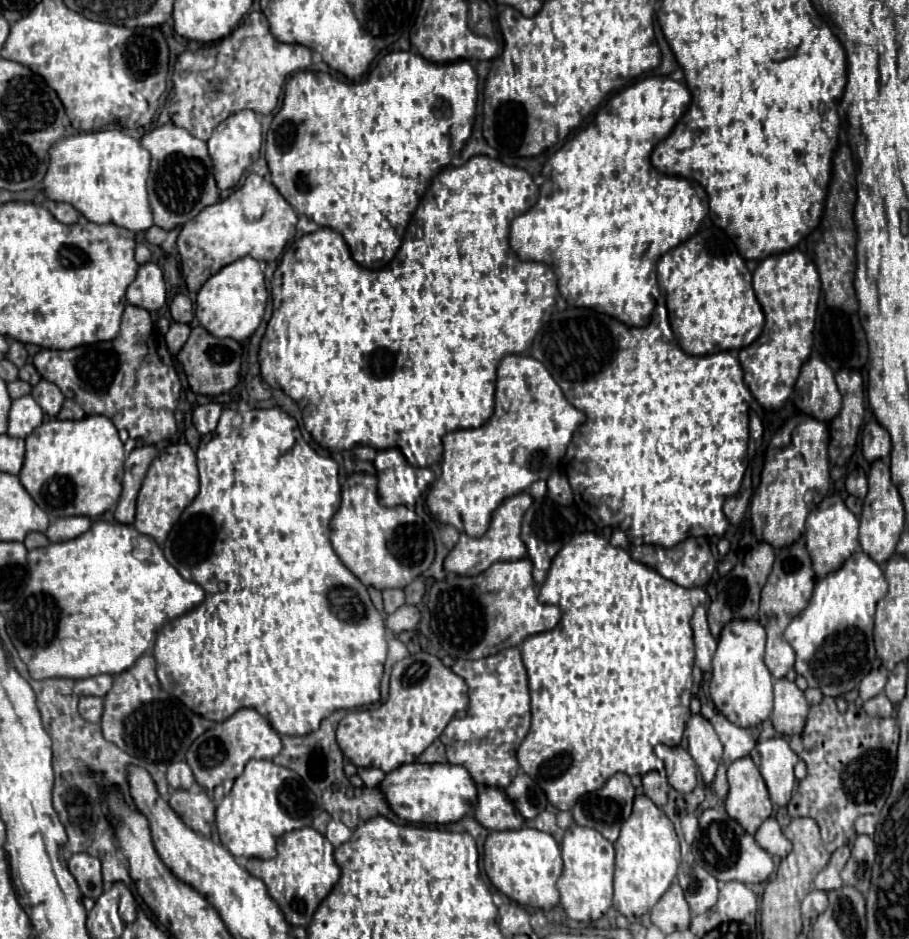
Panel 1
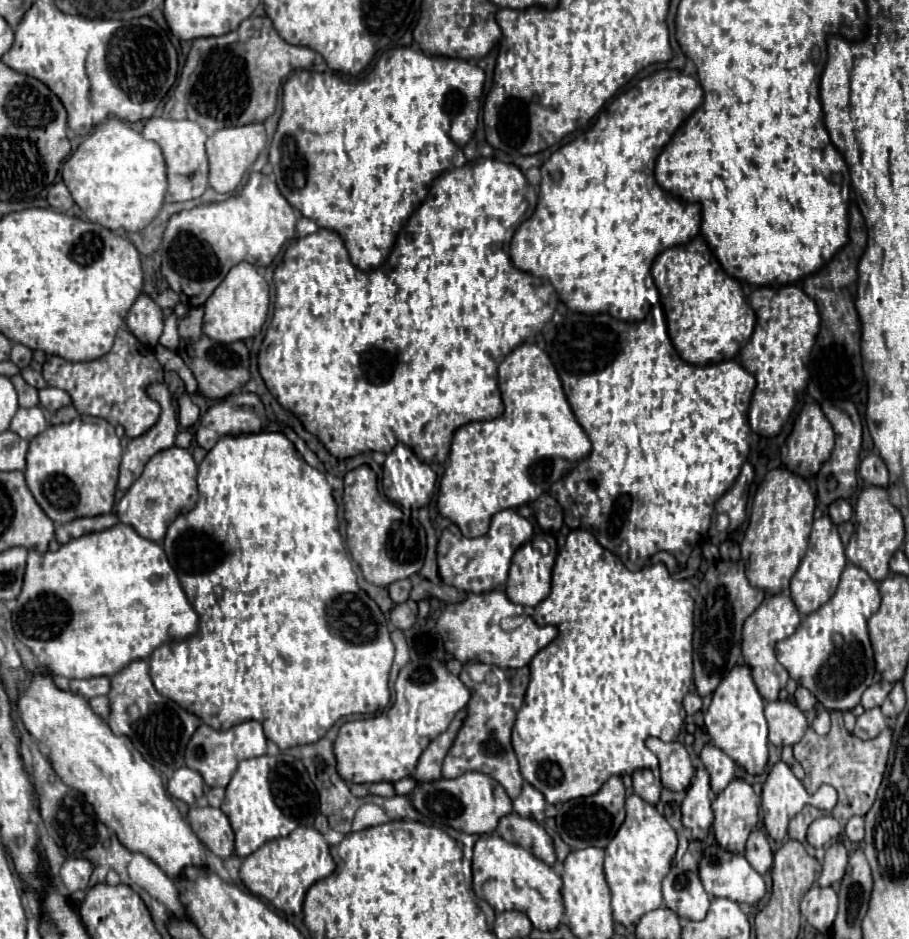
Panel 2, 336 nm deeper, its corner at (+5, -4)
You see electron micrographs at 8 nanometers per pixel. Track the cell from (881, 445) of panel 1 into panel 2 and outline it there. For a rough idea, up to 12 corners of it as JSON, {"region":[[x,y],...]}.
{"region":[[880,455],[860,463],[860,477],[876,487],[888,485],[888,469]]}

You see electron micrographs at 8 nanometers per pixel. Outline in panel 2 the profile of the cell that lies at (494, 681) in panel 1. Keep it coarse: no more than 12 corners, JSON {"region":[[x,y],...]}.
{"region":[[464,665],[468,717],[442,777],[480,771],[514,799],[510,743],[528,667]]}

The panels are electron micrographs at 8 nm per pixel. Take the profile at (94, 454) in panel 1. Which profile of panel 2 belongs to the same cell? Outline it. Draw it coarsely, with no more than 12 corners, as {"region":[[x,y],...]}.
{"region":[[76,417],[34,437],[26,483],[54,523],[110,513],[114,427]]}

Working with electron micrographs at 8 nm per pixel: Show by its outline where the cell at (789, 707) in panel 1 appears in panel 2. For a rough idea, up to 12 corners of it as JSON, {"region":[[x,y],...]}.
{"region":[[792,701],[766,703],[768,739],[796,745],[808,729]]}

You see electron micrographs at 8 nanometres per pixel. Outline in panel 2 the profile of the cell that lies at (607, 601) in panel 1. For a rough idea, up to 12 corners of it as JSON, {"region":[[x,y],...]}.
{"region":[[582,529],[534,607],[512,745],[548,803],[658,769],[692,585]]}

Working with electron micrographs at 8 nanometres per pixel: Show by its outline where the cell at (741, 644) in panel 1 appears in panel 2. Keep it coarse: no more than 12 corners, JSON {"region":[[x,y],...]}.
{"region":[[736,665],[712,695],[704,725],[750,775],[768,765],[764,699]]}

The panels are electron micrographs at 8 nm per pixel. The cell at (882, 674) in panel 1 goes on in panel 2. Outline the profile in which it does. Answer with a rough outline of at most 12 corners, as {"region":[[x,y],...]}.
{"region":[[886,681],[870,685],[862,695],[862,707],[882,705],[893,685]]}

